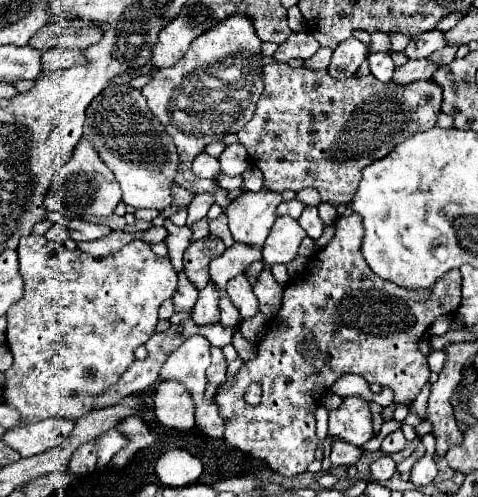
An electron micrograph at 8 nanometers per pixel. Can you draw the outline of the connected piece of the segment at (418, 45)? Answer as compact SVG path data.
M432 29L432 31L428 31L428 33L422 33L422 35L416 37L416 39L410 39L410 43L408 43L408 47L406 47L404 53L406 53L410 59L420 59L420 57L428 57L430 53L434 53L434 51L438 51L438 49L442 49L442 47L446 47L444 31Z

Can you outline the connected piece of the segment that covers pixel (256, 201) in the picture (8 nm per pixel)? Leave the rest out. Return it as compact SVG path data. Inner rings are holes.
M268 189L258 193L248 191L238 197L226 211L234 241L250 247L262 247L270 227L276 221L274 209L280 201L280 193Z

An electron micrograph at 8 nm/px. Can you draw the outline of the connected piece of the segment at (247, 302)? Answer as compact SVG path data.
M244 275L230 279L226 291L228 291L228 297L232 299L234 307L240 311L242 319L250 319L258 313L258 301L252 293L252 285L248 283L248 279Z

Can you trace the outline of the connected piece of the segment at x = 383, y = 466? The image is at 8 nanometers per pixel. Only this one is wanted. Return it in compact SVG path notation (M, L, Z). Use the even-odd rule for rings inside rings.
M384 455L384 457L380 457L380 459L376 459L372 463L370 471L372 471L372 479L388 481L392 477L392 473L396 471L396 463L394 463L394 459L390 455Z

